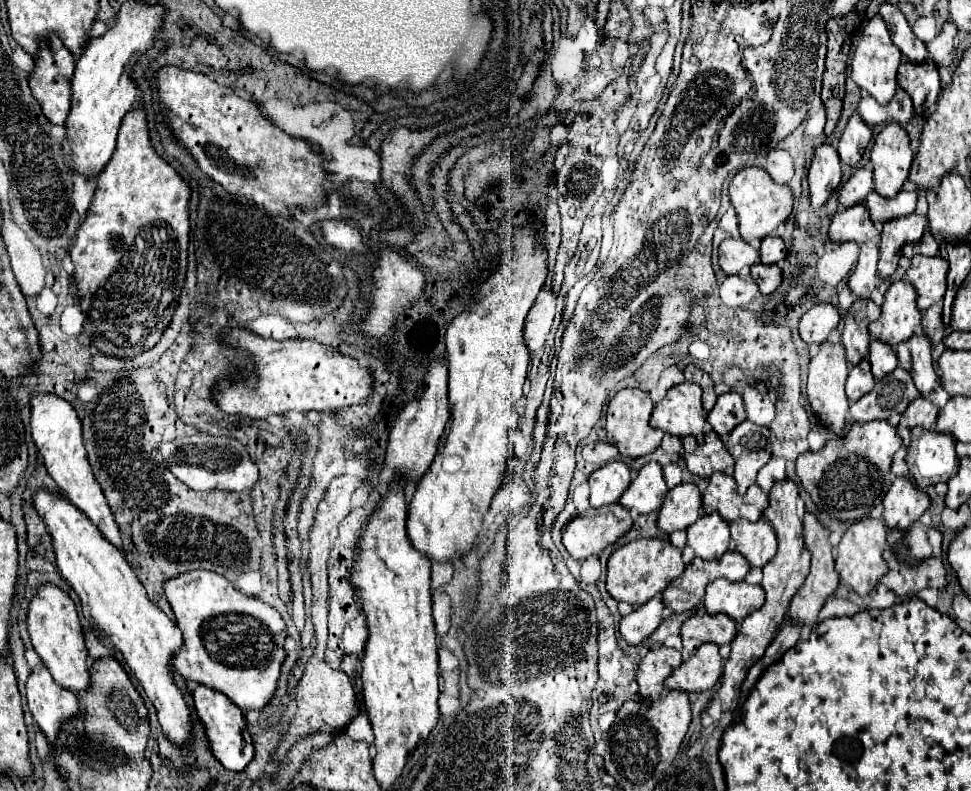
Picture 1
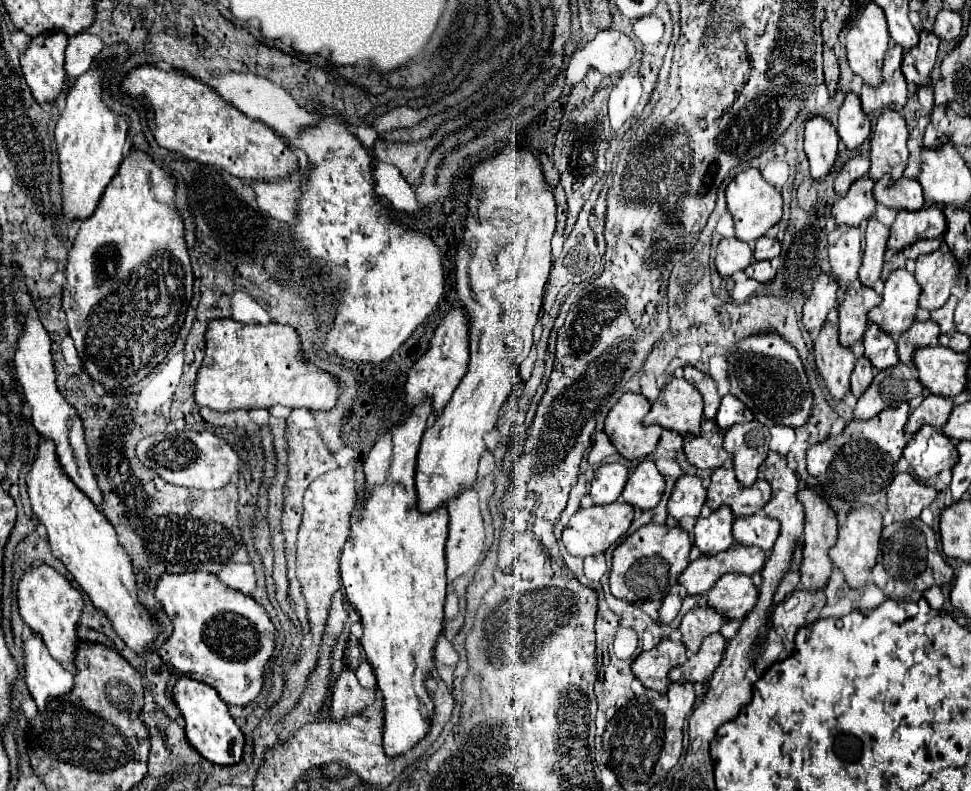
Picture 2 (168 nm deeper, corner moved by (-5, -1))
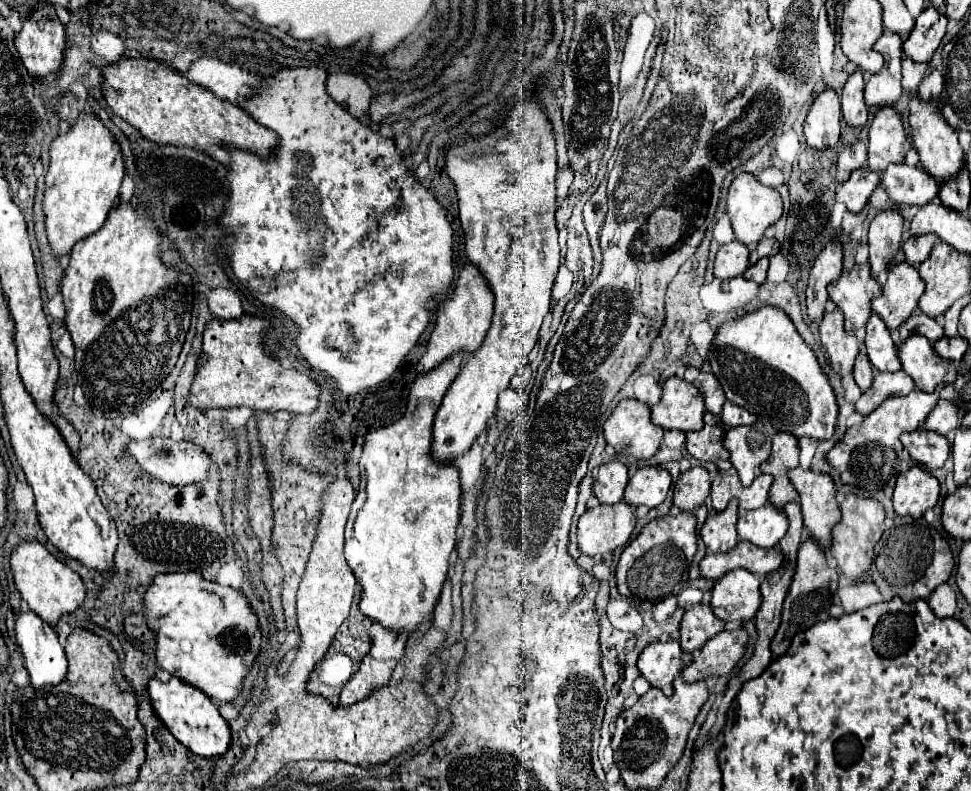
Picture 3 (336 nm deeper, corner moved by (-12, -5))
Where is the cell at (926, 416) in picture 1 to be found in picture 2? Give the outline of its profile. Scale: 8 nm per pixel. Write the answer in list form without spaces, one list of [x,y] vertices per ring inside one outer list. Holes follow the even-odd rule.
[[[926,396],[924,402],[910,414],[908,424],[906,424],[906,436],[912,436],[920,430],[920,426],[930,424],[934,428],[942,428],[952,412],[954,404],[952,398],[944,398],[944,396]]]

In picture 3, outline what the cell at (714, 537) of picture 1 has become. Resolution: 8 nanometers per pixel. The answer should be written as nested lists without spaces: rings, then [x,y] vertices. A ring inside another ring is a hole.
[[[731,500],[723,512],[715,512],[701,528],[701,540],[711,552],[729,552],[737,544],[737,500]]]

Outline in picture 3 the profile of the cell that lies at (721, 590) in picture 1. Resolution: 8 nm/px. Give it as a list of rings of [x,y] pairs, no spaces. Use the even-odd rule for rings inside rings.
[[[743,568],[729,572],[729,576],[723,576],[719,582],[715,582],[711,594],[711,608],[725,622],[753,620],[761,604],[759,578]]]

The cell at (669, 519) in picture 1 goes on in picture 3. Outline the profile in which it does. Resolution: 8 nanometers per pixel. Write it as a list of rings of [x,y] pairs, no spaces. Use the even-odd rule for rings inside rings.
[[[689,468],[683,472],[675,484],[673,504],[683,512],[695,512],[705,504],[711,492],[709,472],[705,468]]]

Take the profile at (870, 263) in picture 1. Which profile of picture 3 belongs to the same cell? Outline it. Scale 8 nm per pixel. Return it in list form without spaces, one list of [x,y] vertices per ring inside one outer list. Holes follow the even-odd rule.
[[[897,210],[879,212],[869,226],[869,264],[871,274],[877,278],[889,268],[891,260],[899,252],[903,232],[903,216]]]

